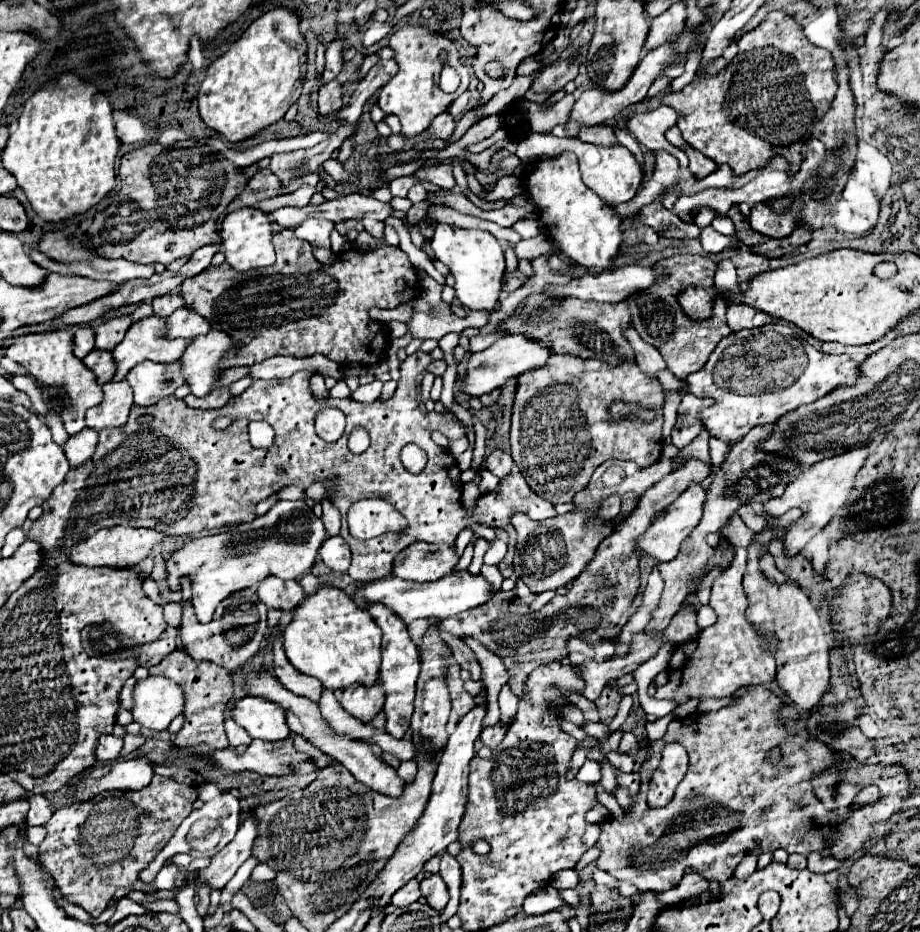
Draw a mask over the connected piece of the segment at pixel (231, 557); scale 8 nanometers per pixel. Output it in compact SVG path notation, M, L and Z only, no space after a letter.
M280 501L264 517L256 517L252 523L230 527L222 533L198 537L176 547L166 557L168 589L180 591L180 577L190 577L192 583L192 607L200 623L210 623L220 601L236 591L258 585L262 579L274 575L282 579L302 577L316 561L324 535L324 523L302 501Z

